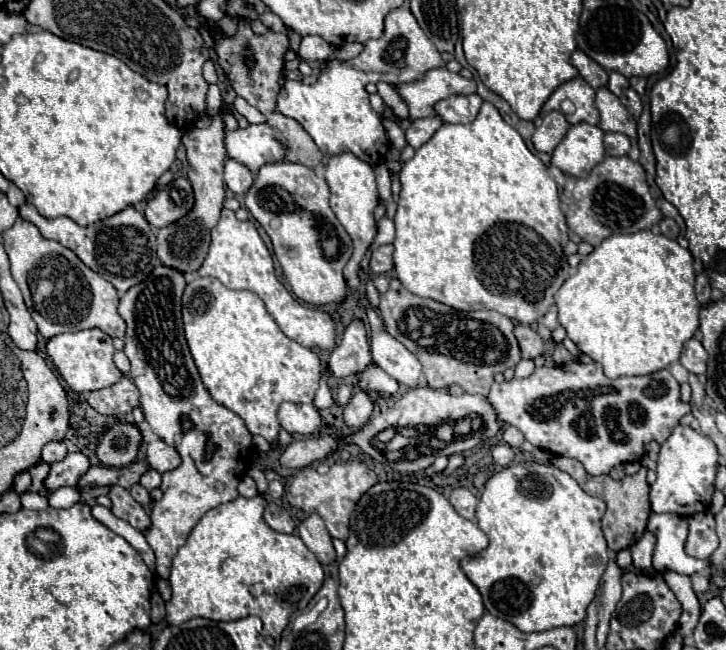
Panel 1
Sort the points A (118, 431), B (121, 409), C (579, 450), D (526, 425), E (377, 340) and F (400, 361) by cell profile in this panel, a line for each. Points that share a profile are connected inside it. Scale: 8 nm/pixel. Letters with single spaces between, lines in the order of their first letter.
A
B
C D
E F

